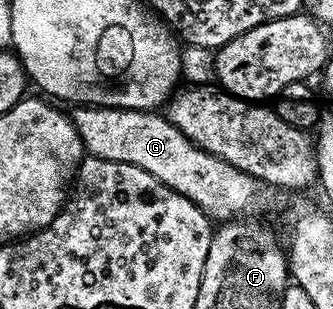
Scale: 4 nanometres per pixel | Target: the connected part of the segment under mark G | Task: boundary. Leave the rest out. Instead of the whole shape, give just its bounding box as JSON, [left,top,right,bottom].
[71,104,278,222]

